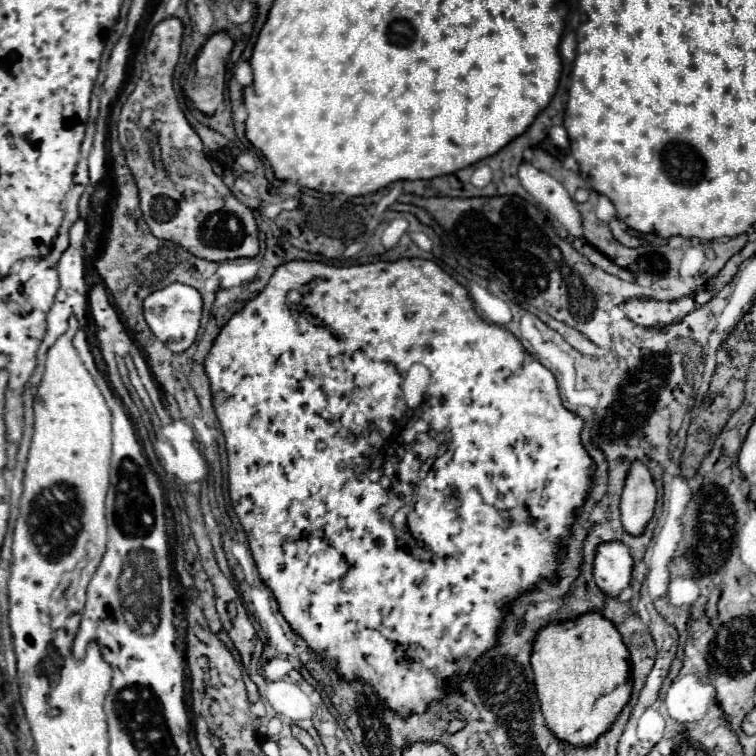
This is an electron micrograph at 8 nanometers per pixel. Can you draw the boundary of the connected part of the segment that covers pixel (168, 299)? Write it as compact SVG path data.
M179 282L169 284L167 288L157 290L157 292L149 294L143 300L143 316L145 316L147 326L151 328L151 332L161 342L171 346L173 352L183 352L183 350L187 350L195 342L195 336L197 336L197 330L199 330L199 322L201 322L202 318L202 311L203 301L201 294L195 288L191 288L187 284L179 284Z

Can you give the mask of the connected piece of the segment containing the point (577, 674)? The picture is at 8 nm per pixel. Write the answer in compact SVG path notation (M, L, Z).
M599 612L543 626L533 640L531 666L547 726L571 746L593 744L599 734L609 730L631 696L629 650L613 622Z

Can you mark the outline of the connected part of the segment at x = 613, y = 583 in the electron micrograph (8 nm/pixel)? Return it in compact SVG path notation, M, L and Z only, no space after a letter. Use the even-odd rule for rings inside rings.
M619 540L597 544L593 560L593 580L609 596L619 596L629 586L633 558Z

